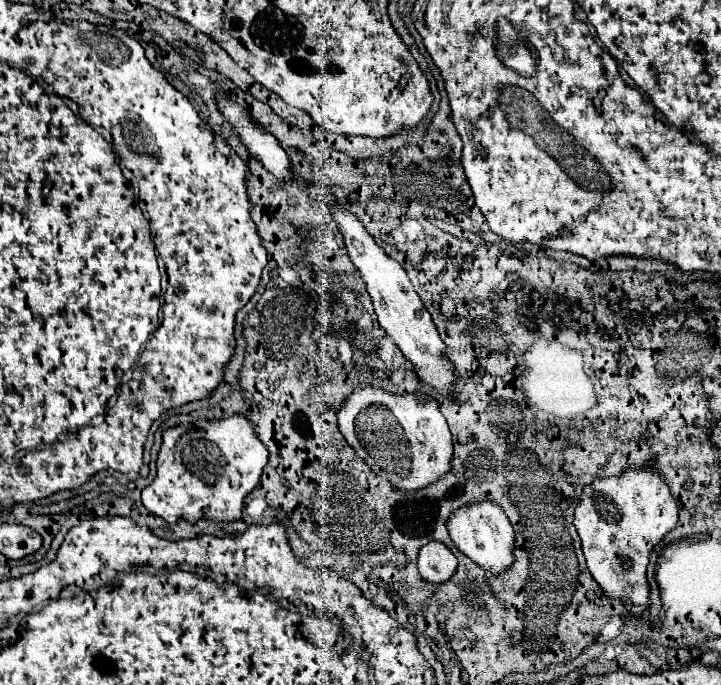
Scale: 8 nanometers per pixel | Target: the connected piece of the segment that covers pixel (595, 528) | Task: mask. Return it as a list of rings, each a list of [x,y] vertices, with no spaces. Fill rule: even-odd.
[[[624,471],[620,477],[596,479],[584,489],[576,507],[574,525],[582,539],[586,565],[600,585],[602,593],[612,599],[628,601],[638,611],[650,609],[650,585],[646,567],[654,545],[678,525],[678,505],[670,489],[656,471]]]

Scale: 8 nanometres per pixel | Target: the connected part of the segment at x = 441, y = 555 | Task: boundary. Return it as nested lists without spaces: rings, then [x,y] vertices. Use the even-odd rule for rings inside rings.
[[[428,543],[418,553],[418,571],[426,583],[448,581],[458,567],[456,557],[442,543]]]

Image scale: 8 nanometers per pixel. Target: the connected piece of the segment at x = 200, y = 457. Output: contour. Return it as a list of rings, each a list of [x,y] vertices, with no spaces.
[[[242,415],[172,427],[164,433],[156,459],[158,473],[154,481],[144,487],[142,503],[166,523],[176,523],[178,519],[188,523],[200,519],[236,521],[242,517],[244,499],[258,485],[266,461],[266,447],[256,439],[252,425],[242,419]]]

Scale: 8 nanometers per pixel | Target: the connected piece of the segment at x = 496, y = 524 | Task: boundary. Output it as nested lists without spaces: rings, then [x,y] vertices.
[[[476,503],[470,507],[464,507],[464,511],[456,511],[452,519],[448,521],[448,531],[454,541],[454,545],[476,565],[490,571],[492,575],[500,575],[514,563],[514,543],[516,533],[504,515],[504,511],[496,503]]]

